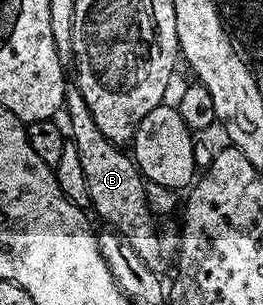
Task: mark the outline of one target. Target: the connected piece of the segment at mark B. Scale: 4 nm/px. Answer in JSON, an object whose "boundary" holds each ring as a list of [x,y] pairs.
{"boundary":[[[78,86],[68,87],[67,99],[65,101],[65,113],[67,112],[66,131],[69,138],[73,142],[73,146],[77,146],[77,155],[81,158],[81,170],[85,170],[85,183],[89,185],[89,198],[91,199],[90,207],[95,208],[95,212],[104,220],[108,229],[118,232],[119,237],[133,248],[137,258],[141,258],[141,262],[145,262],[145,266],[153,269],[160,267],[159,263],[163,260],[163,240],[159,237],[159,228],[157,218],[149,210],[149,202],[147,201],[147,184],[143,179],[134,159],[130,155],[127,156],[122,147],[113,142],[109,142],[109,138],[105,138],[105,134],[101,134],[97,122],[93,122],[93,114],[89,114],[89,106],[85,106],[85,98],[81,94]]]}

